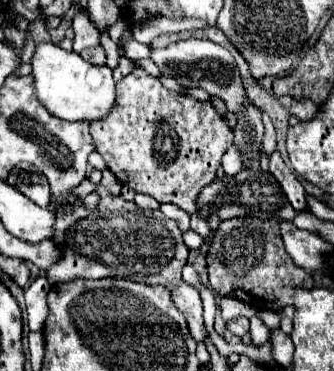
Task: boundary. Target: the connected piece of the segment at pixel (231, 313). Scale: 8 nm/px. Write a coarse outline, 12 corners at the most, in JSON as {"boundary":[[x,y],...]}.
{"boundary":[[221,297],[221,317],[253,317],[255,307],[237,297]]}

